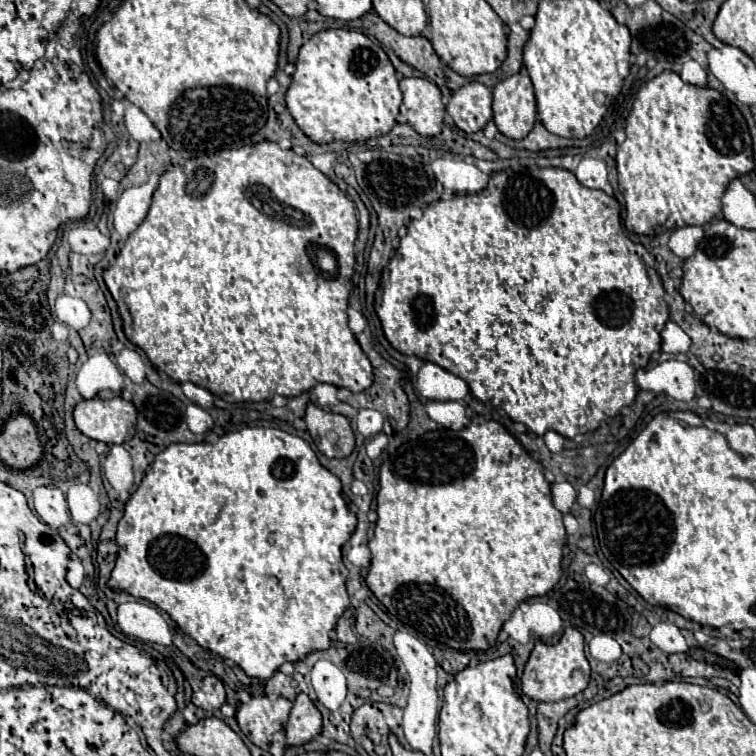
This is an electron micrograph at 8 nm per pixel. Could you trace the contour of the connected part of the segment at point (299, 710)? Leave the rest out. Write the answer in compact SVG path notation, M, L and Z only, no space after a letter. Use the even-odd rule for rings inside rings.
M300 693L290 711L290 719L286 725L286 741L288 745L304 745L312 741L322 731L322 715L310 701L306 693Z

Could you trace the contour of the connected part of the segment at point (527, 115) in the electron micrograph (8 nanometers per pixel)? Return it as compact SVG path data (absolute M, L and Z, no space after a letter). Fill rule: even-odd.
M516 73L494 87L494 123L510 139L524 139L536 123L534 87L528 75Z

